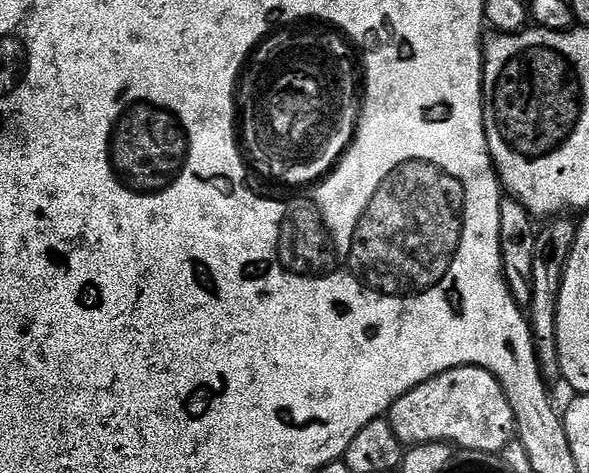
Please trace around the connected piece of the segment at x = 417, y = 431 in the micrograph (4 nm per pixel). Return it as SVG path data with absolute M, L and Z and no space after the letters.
M455 367L441 375L435 375L430 381L410 389L387 412L386 418L392 424L394 433L401 444L447 443L461 447L464 451L481 451L484 455L503 452L513 440L516 418L510 409L510 401L502 385L489 371L481 367Z

